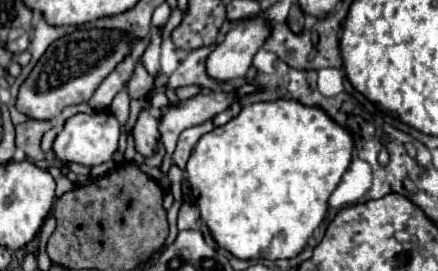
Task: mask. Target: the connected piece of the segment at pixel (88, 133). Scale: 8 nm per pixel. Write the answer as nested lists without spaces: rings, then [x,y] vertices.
[[[108,110],[94,112],[94,114],[76,114],[70,120],[66,120],[62,132],[54,140],[54,152],[58,158],[66,162],[78,162],[84,166],[98,166],[102,162],[108,162],[112,154],[118,150],[118,138],[120,138],[120,124]]]

